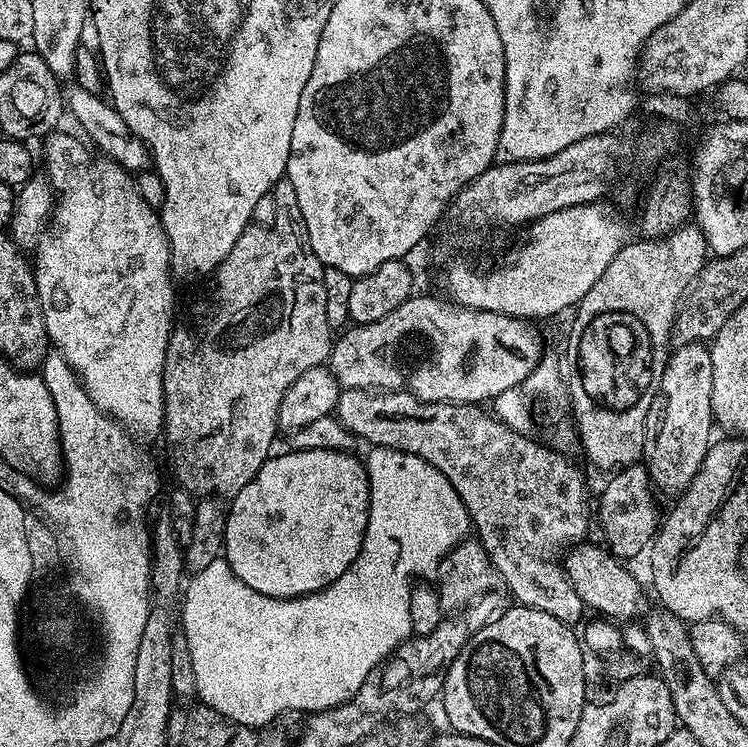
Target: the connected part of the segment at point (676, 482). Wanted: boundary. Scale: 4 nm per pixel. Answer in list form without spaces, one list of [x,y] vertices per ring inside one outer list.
[[[702,342],[673,349],[647,415],[642,462],[653,487],[671,498],[688,488],[712,444],[713,362],[710,352]]]

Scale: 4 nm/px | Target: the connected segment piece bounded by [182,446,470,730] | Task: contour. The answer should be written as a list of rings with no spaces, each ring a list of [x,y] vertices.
[[[375,446],[367,449],[366,467],[368,469],[368,485],[370,486],[370,510],[368,511],[368,535],[364,538],[364,545],[358,554],[358,558],[330,586],[326,586],[320,592],[311,592],[305,596],[294,596],[291,600],[279,600],[266,594],[258,594],[258,590],[250,590],[230,570],[228,561],[221,558],[210,562],[202,571],[195,573],[187,581],[182,592],[182,631],[188,649],[190,650],[190,662],[194,662],[194,682],[196,683],[197,697],[207,707],[213,708],[217,714],[225,720],[233,720],[236,724],[241,724],[253,730],[263,729],[268,723],[275,721],[285,714],[303,714],[305,712],[318,712],[321,708],[333,708],[339,704],[344,704],[350,700],[366,682],[366,678],[371,672],[377,671],[384,661],[395,652],[399,644],[404,643],[413,635],[412,629],[412,579],[415,576],[428,576],[439,569],[444,557],[452,551],[454,546],[458,546],[469,535],[470,521],[468,511],[462,502],[462,498],[454,490],[454,486],[437,468],[430,466],[420,456],[399,452],[393,448],[377,448]]]

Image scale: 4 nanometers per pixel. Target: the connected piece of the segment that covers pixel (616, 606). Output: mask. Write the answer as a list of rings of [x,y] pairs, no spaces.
[[[581,542],[575,545],[562,560],[564,572],[570,578],[578,598],[582,598],[585,609],[592,611],[593,608],[596,611],[594,613],[616,622],[632,620],[640,611],[643,613],[645,608],[642,604],[640,584],[636,581],[635,574],[628,569],[629,565],[613,556],[607,547],[599,543],[588,543]]]

